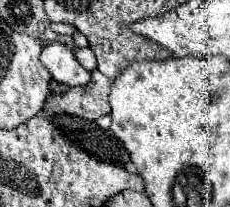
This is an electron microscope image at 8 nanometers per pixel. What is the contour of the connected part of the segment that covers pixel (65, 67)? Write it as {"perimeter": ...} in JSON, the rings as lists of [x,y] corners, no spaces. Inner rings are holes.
{"perimeter":[[[51,43],[51,45],[43,47],[41,63],[43,63],[43,67],[47,67],[51,77],[63,85],[87,85],[87,81],[91,77],[91,73],[85,71],[77,63],[75,53],[61,43]]]}

